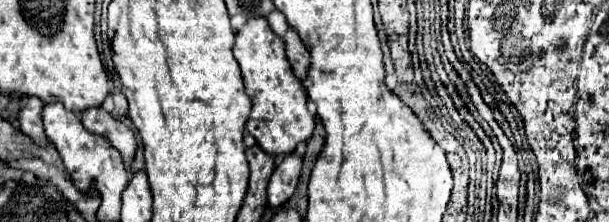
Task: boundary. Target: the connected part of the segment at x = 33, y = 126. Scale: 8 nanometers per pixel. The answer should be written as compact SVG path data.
M35 96L27 98L25 108L21 108L19 112L19 124L21 124L21 132L27 134L37 146L47 146L49 140L45 136L45 128L43 128L43 120L41 120L41 110L43 110L43 102Z

